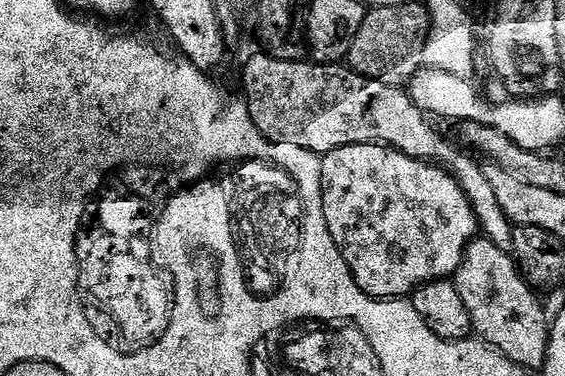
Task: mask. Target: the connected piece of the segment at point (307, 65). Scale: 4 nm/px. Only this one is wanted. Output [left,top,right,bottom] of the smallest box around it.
[242,51,513,250]

